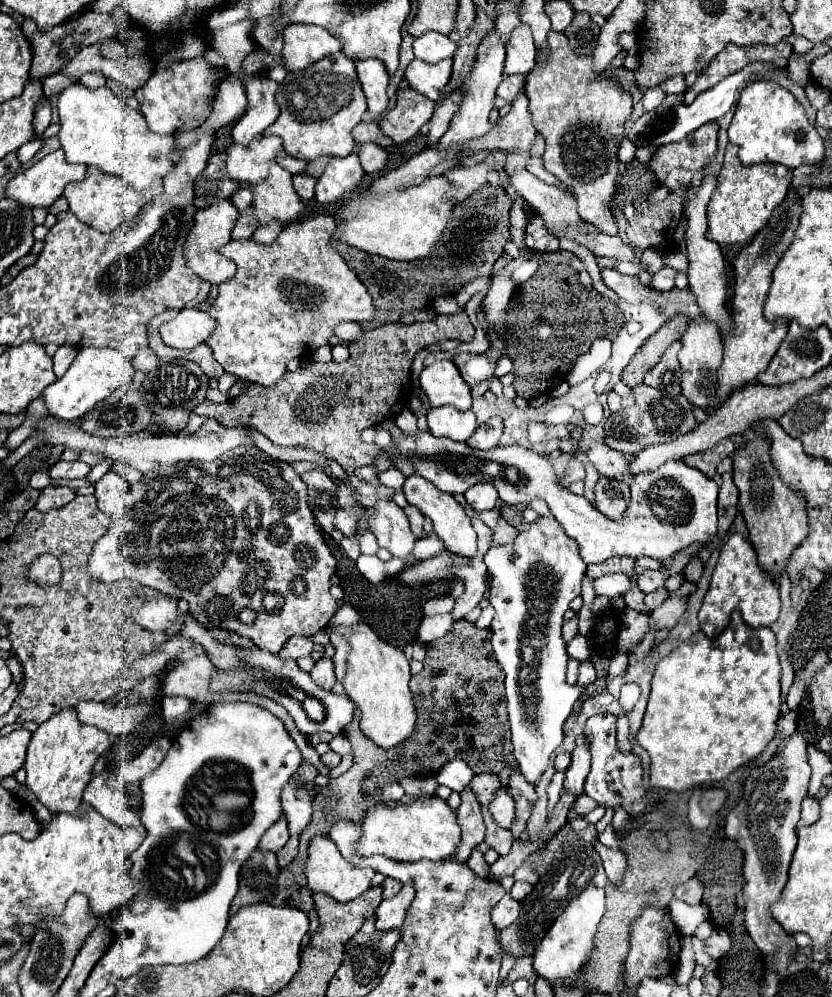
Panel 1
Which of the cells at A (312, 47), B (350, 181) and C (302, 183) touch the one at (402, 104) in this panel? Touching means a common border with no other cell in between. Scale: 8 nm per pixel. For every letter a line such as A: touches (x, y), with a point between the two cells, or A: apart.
A: apart
B: apart
C: apart

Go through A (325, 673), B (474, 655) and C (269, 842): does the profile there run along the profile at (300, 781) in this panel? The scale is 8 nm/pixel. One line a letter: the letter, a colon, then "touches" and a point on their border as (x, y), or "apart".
A: apart
B: touches (311, 815)
C: touches (287, 825)

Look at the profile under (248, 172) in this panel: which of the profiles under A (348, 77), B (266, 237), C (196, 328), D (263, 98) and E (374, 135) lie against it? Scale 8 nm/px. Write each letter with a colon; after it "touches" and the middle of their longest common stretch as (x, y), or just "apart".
A: touches (282, 143)
B: apart
C: apart
D: touches (244, 145)
E: apart

